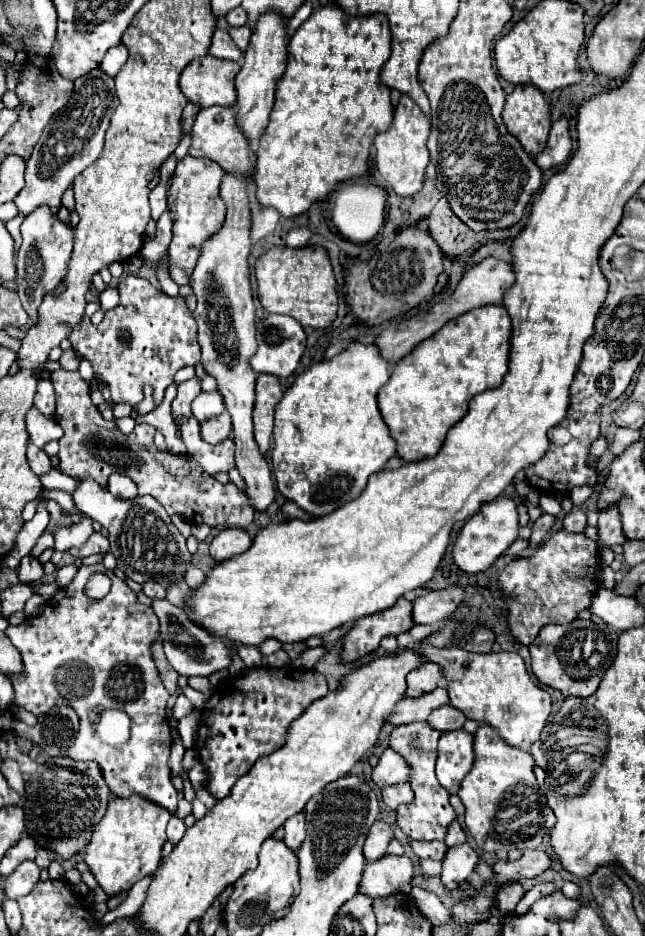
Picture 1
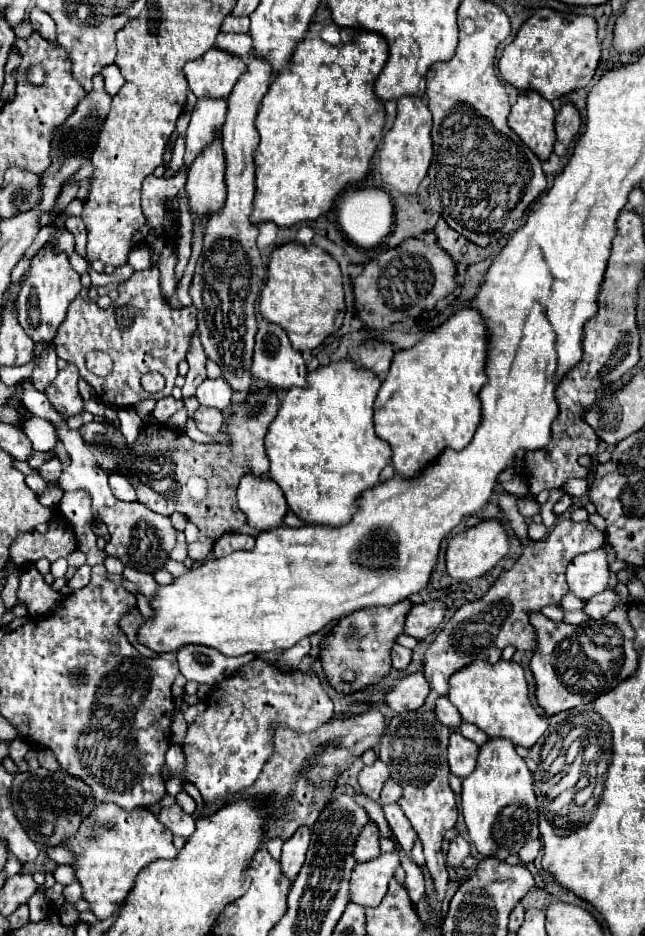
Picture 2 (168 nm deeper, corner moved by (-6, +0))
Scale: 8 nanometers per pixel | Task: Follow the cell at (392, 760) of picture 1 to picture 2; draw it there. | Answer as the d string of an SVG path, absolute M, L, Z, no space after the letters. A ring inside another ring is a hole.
M376 760L372 766L364 766L358 774L358 784L360 790L370 796L372 800L380 798L380 790L384 786L384 782L390 778L390 770L388 766L384 766L384 762Z

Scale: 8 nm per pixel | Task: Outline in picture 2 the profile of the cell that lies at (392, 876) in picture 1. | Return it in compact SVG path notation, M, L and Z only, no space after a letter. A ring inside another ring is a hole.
M388 852L378 858L358 864L352 870L352 898L350 902L358 906L378 906L388 890L388 882L394 876L394 870L400 866L398 854Z

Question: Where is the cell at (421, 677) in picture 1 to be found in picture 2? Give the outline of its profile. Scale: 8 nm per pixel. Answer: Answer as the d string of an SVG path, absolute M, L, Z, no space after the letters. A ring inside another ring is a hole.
M410 674L396 682L396 686L386 694L384 704L392 708L396 714L402 710L418 710L428 696L428 682L424 674Z

